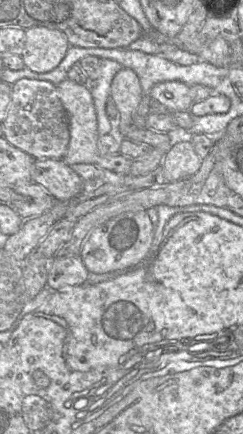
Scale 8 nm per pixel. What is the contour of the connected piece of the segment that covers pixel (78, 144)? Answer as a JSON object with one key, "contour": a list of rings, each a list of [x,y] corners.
{"contour":[[[67,78],[57,85],[57,91],[62,105],[68,115],[70,129],[70,141],[62,160],[69,166],[80,163],[95,164],[116,174],[129,173],[132,163],[130,158],[121,153],[114,155],[101,155],[98,150],[98,120],[93,97],[88,85],[77,83]]]}

